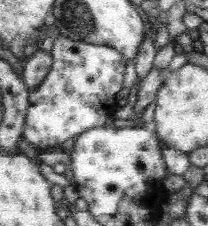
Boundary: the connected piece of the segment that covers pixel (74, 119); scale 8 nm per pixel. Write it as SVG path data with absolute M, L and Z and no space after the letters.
M60 35L51 51L54 66L39 89L31 91L30 111L24 131L27 142L40 151L60 149L73 137L83 136L90 129L110 125L119 109L119 93L125 87L127 57L115 46L75 41Z

